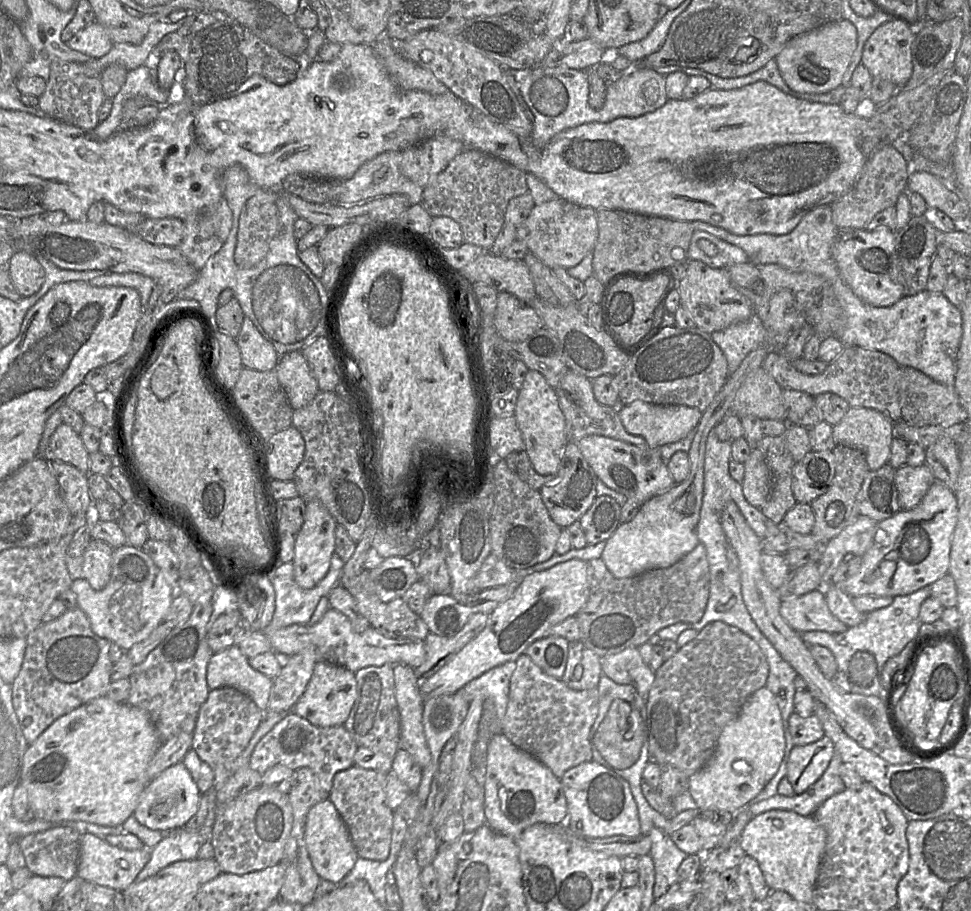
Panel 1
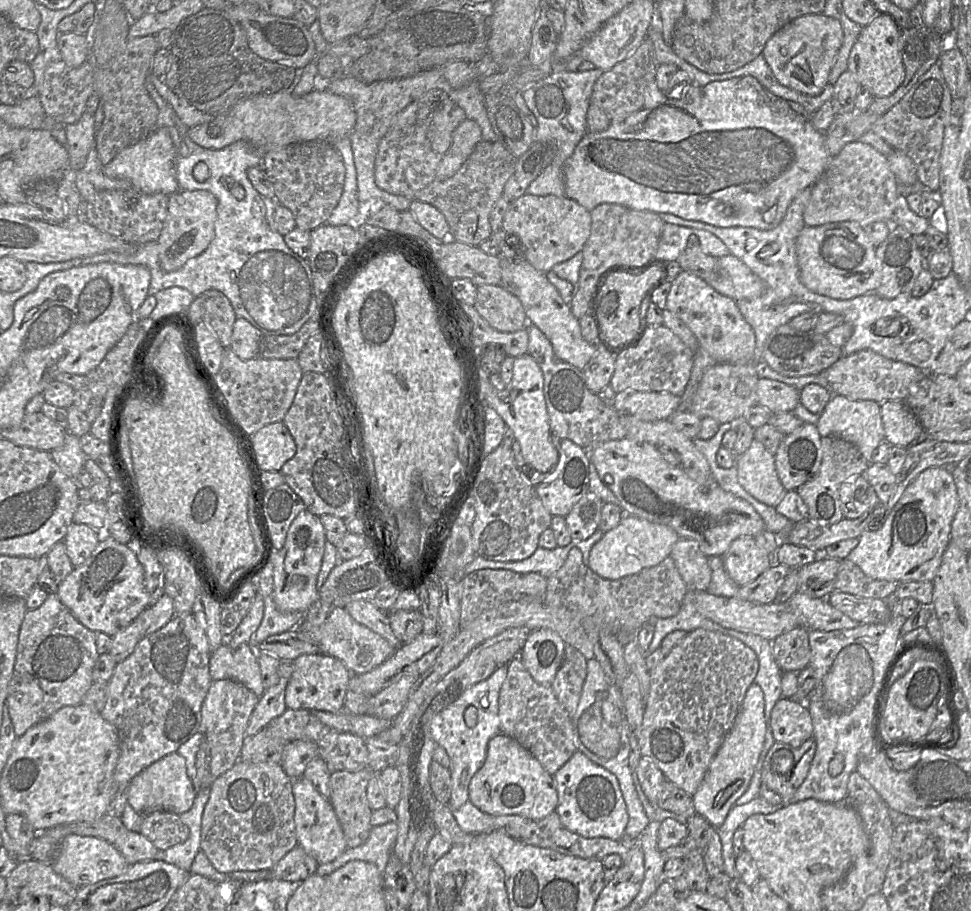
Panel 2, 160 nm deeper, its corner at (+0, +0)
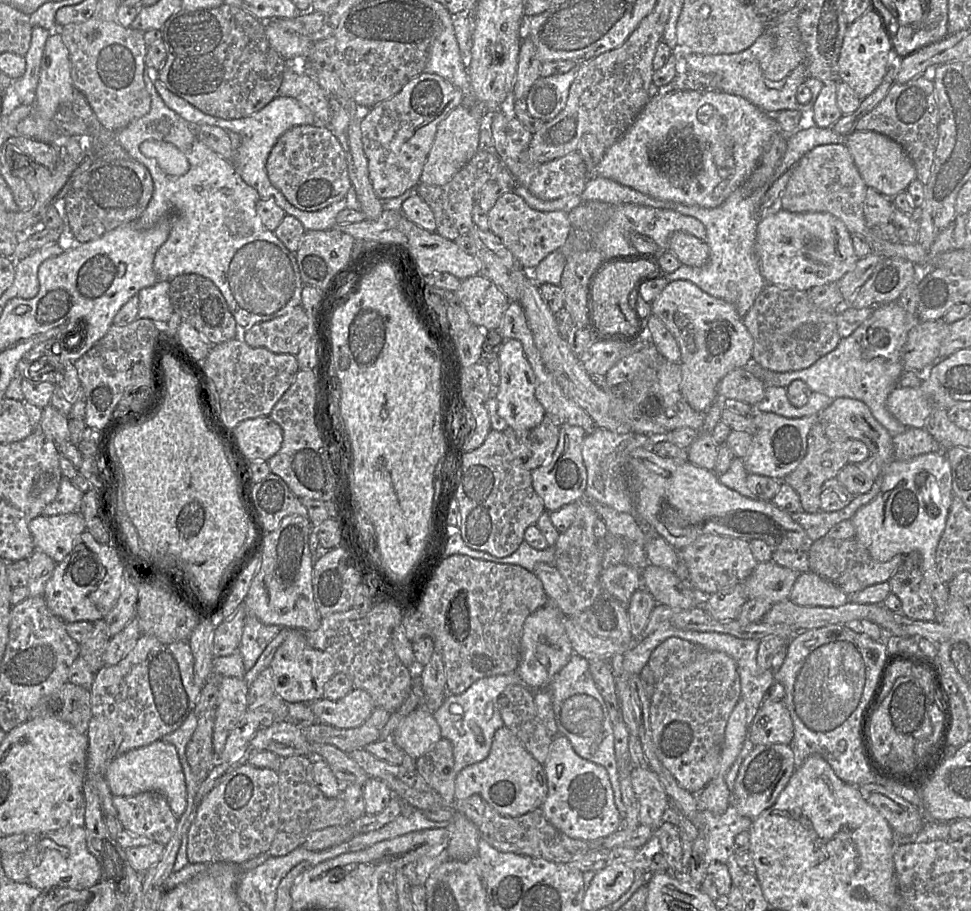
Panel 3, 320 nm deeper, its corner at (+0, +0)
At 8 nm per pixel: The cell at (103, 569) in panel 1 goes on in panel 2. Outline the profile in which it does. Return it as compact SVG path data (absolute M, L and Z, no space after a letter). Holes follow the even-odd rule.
M72 522L62 542L73 567L80 566L99 543L98 529Z

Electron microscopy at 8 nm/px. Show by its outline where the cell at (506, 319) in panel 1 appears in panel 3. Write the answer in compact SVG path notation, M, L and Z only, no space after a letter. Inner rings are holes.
M477 274L461 280L455 292L473 325L496 330L509 307L509 298L487 277Z

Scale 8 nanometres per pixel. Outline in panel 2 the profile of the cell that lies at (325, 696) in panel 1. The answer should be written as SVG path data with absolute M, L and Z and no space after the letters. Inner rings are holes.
M302 654L293 661L293 673L285 690L286 707L294 710L338 712L344 709L350 670L339 659L323 654Z

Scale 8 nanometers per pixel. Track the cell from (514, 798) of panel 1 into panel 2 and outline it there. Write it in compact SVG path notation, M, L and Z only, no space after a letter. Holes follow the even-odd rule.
M499 732L488 742L484 764L470 780L469 800L489 815L519 815L533 820L556 811L556 782L531 752L516 739Z

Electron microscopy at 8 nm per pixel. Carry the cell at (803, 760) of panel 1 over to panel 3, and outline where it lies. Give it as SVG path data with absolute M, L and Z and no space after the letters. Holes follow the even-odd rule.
M769 743L754 746L740 764L729 804L740 815L755 819L763 810L774 804L794 770L794 754L789 744Z

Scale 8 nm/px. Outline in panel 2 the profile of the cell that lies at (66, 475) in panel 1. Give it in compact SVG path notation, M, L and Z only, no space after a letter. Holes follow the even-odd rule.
M66 430L63 445L50 453L61 471L76 482L86 460L86 455L80 447L79 437Z

